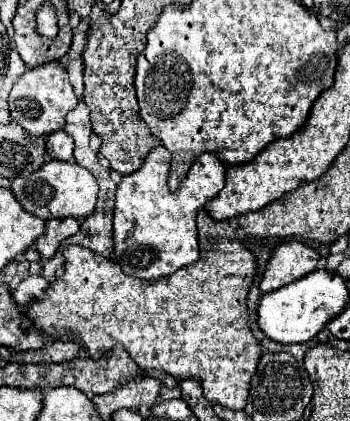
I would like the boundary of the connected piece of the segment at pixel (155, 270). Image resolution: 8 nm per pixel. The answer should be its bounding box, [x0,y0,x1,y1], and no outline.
[113,146,225,280]

